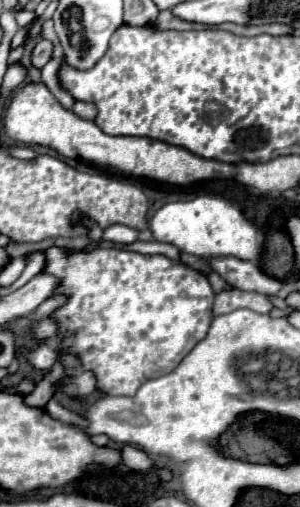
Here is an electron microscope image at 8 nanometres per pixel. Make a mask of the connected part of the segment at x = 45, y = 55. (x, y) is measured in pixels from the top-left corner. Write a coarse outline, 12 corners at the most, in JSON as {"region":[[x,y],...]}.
{"region":[[41,40],[33,50],[37,68],[51,58],[51,40]]}

